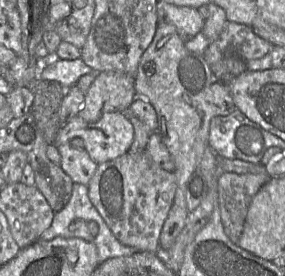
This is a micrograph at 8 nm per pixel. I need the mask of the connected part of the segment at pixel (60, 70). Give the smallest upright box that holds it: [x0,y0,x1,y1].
[38,58,94,89]

